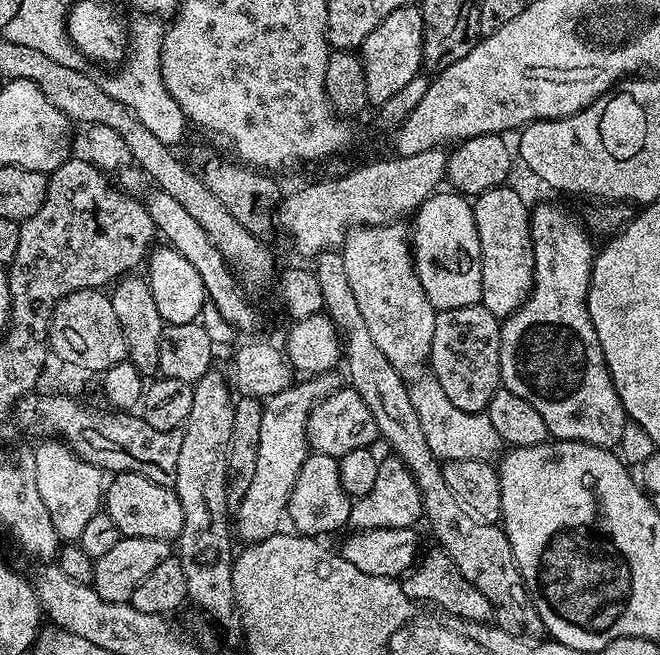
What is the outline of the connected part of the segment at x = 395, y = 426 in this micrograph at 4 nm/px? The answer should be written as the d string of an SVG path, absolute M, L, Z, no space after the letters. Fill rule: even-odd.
M336 250L320 252L315 256L314 264L318 286L322 290L324 312L334 321L342 337L342 364L348 367L347 383L358 394L362 394L362 402L370 406L379 439L385 440L392 447L389 449L410 470L422 498L423 519L428 519L440 543L437 545L448 553L454 566L462 570L462 578L482 590L482 595L490 602L495 627L515 636L539 637L544 632L544 623L542 618L538 618L538 610L520 576L508 535L500 524L487 524L471 516L460 505L458 498L450 494L441 461L436 459L427 445L426 434L422 434L422 422L418 422L418 410L414 410L409 385L404 385L405 377L390 362L390 358L378 350L366 326L366 318L362 318L362 310L358 310L354 290L350 290L350 281L346 279L343 255Z

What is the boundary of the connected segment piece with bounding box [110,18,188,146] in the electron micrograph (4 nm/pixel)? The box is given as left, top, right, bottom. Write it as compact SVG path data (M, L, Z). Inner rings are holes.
M136 18L130 24L130 49L121 63L122 74L116 76L110 83L112 95L124 105L147 127L163 144L176 146L187 129L188 123L178 102L171 98L162 82L161 54L162 38L164 37L165 21L160 18Z

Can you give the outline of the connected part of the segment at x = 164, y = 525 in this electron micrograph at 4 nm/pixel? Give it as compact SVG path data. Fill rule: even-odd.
M115 473L104 489L102 508L110 514L121 536L174 542L182 534L182 502L178 502L175 491L166 486L158 486L158 482L150 482L150 478L142 474Z

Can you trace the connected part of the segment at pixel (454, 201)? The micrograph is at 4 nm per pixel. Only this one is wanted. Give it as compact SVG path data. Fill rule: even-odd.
M437 190L416 209L414 219L416 221L410 224L410 243L412 246L412 264L416 268L418 274L418 282L422 286L422 290L426 290L426 298L430 298L430 302L441 312L450 310L451 308L461 308L462 306L470 306L471 304L480 303L482 298L482 262L480 261L480 243L478 242L478 228L474 226L474 210L471 203L465 197L461 196L455 190Z

